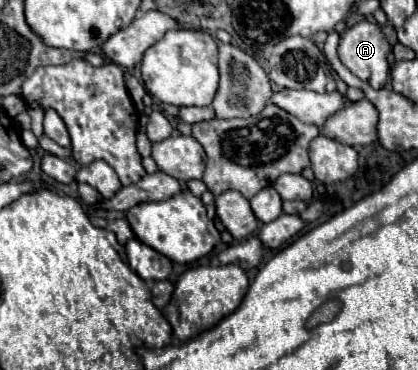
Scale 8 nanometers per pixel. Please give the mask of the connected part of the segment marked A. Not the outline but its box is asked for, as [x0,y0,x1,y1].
[339,19,391,89]

